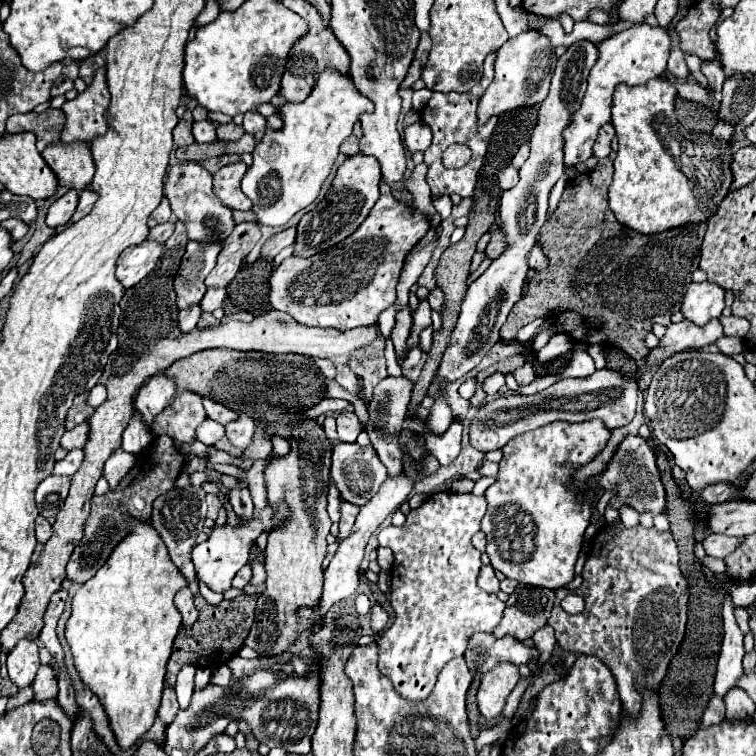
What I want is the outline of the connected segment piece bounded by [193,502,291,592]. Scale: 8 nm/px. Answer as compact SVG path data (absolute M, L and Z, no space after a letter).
M267 502L263 510L253 510L253 518L239 518L239 526L231 526L231 524L213 526L209 538L193 548L193 562L197 568L197 576L215 592L229 590L233 576L247 564L249 550L253 542L259 538L259 534L275 530L275 526L285 524L289 518L291 518L291 512L287 504L273 506Z

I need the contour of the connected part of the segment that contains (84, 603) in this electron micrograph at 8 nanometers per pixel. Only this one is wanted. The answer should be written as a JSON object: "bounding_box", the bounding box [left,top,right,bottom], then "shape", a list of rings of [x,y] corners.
{"bounding_box":[65,520,187,750],"shape":[[[131,520],[131,534],[111,552],[99,572],[81,584],[73,598],[73,612],[65,626],[65,640],[69,642],[75,670],[81,682],[99,698],[105,708],[107,720],[121,750],[129,750],[155,722],[161,706],[165,666],[171,656],[173,640],[181,626],[179,610],[173,598],[179,588],[185,588],[187,580],[169,558],[169,552],[149,522]]]}

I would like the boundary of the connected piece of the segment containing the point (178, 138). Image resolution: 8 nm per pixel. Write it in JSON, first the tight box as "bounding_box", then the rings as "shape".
{"bounding_box":[173,108,193,146],"shape":[[[187,108],[185,116],[179,120],[179,124],[175,126],[173,130],[173,140],[175,140],[175,146],[189,146],[193,144],[193,134],[191,134],[191,124],[193,124],[193,116],[191,116],[191,110]]]}

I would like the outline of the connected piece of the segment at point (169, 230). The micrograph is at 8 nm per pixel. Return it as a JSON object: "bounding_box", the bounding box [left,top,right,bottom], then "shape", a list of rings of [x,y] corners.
{"bounding_box":[149,222,175,244],"shape":[[[173,222],[159,224],[159,226],[151,228],[151,232],[149,232],[149,240],[155,240],[155,242],[159,242],[159,244],[165,244],[167,238],[173,234],[173,230],[175,230],[175,224],[173,224]]]}

